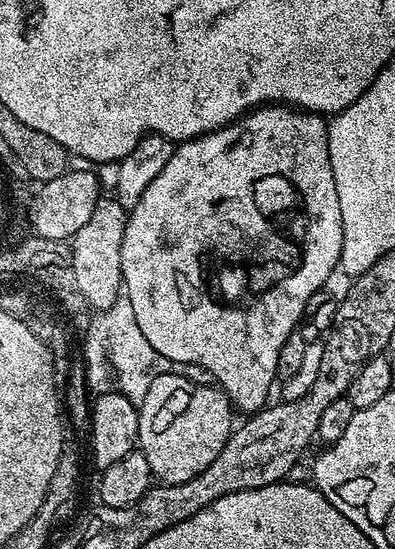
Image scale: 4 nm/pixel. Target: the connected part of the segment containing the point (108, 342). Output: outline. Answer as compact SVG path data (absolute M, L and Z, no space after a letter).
M118 298L109 308L102 308L88 321L89 329L85 332L85 371L83 377L88 391L93 394L114 392L123 394L132 404L140 405L141 399L151 390L151 382L165 372L171 372L173 361L163 358L147 338L143 338L143 330L139 330L139 322L135 322L135 310L131 310L128 298Z

